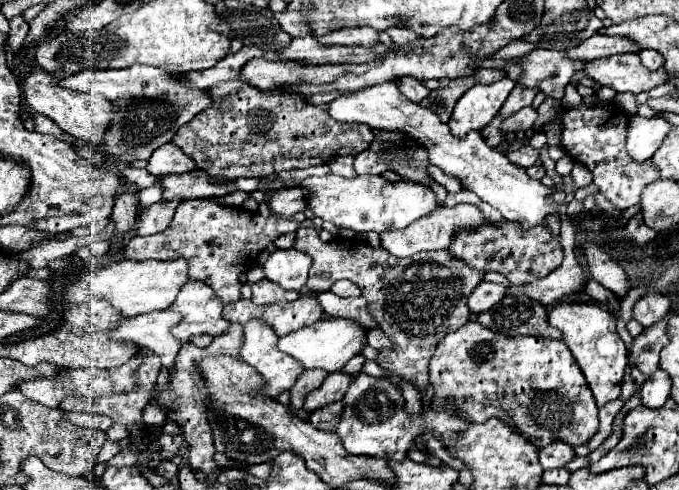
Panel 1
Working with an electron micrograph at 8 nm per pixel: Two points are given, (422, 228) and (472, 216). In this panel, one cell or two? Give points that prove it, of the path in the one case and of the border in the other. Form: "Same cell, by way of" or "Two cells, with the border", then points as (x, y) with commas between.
Same cell, by way of (447, 213)

